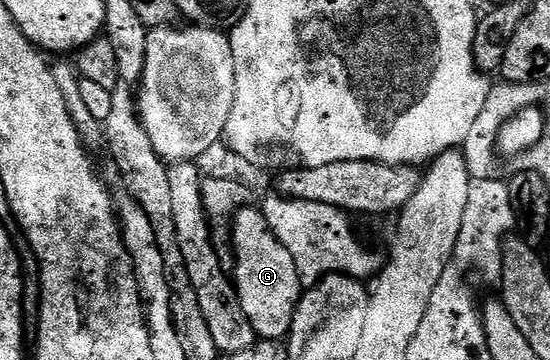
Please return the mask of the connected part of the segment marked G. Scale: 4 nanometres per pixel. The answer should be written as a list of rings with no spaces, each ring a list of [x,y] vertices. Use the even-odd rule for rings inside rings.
[[[259,207],[242,208],[235,214],[233,220],[233,240],[235,243],[233,284],[239,296],[241,311],[245,311],[256,338],[264,341],[279,341],[286,338],[291,331],[293,315],[299,306],[299,298],[305,292],[305,286],[299,279],[297,263],[293,263],[293,255],[289,255],[289,251],[285,251],[285,247],[273,235],[263,210]]]

